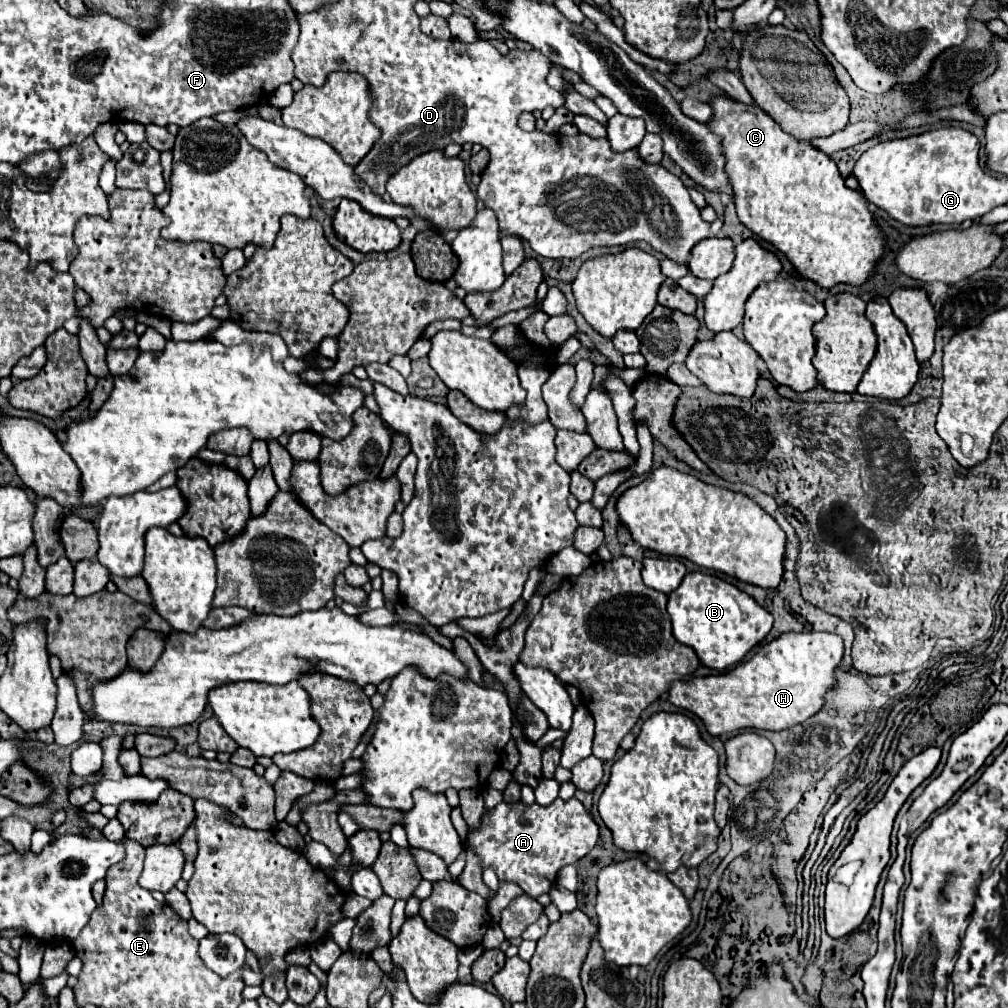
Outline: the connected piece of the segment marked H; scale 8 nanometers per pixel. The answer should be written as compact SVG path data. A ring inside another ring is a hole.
M784 633L732 671L674 681L668 699L672 705L696 713L710 735L736 733L750 727L782 731L804 723L820 711L824 693L834 685L834 669L842 655L842 637L834 633Z

